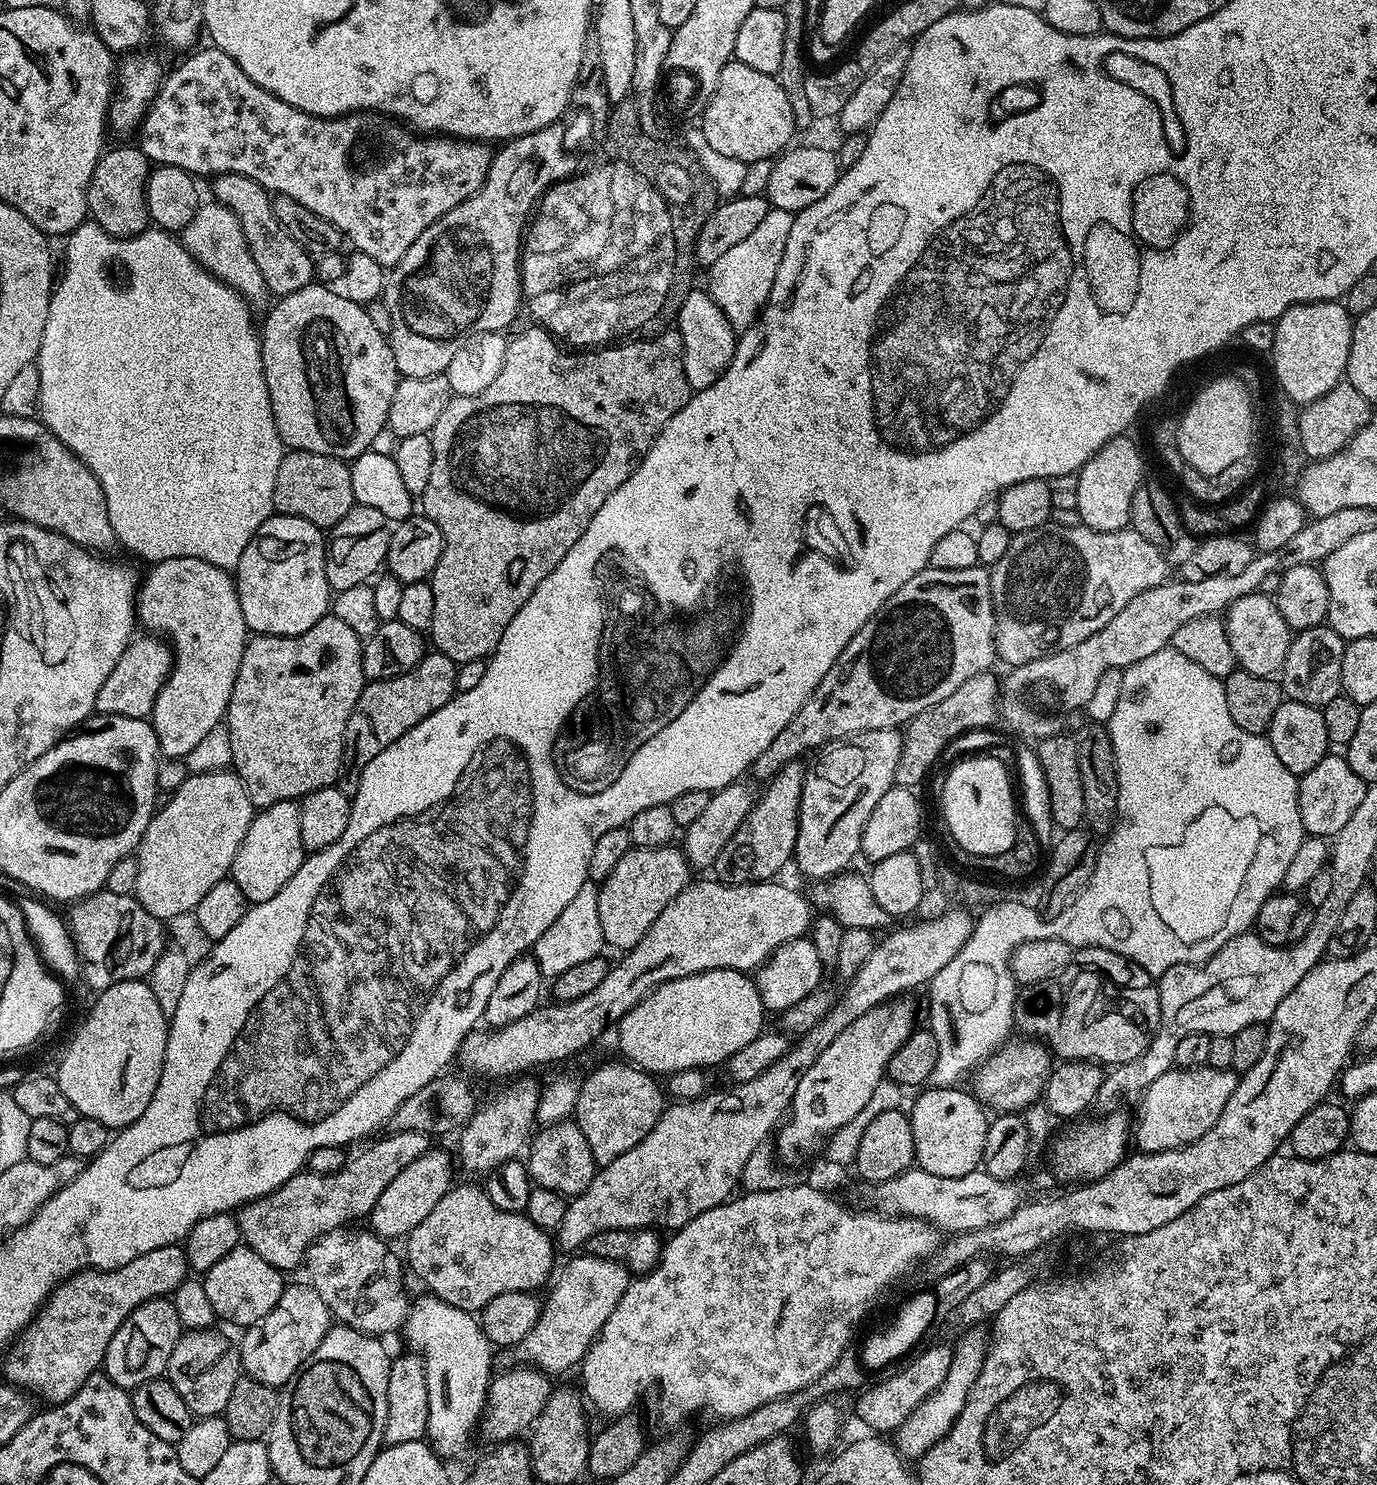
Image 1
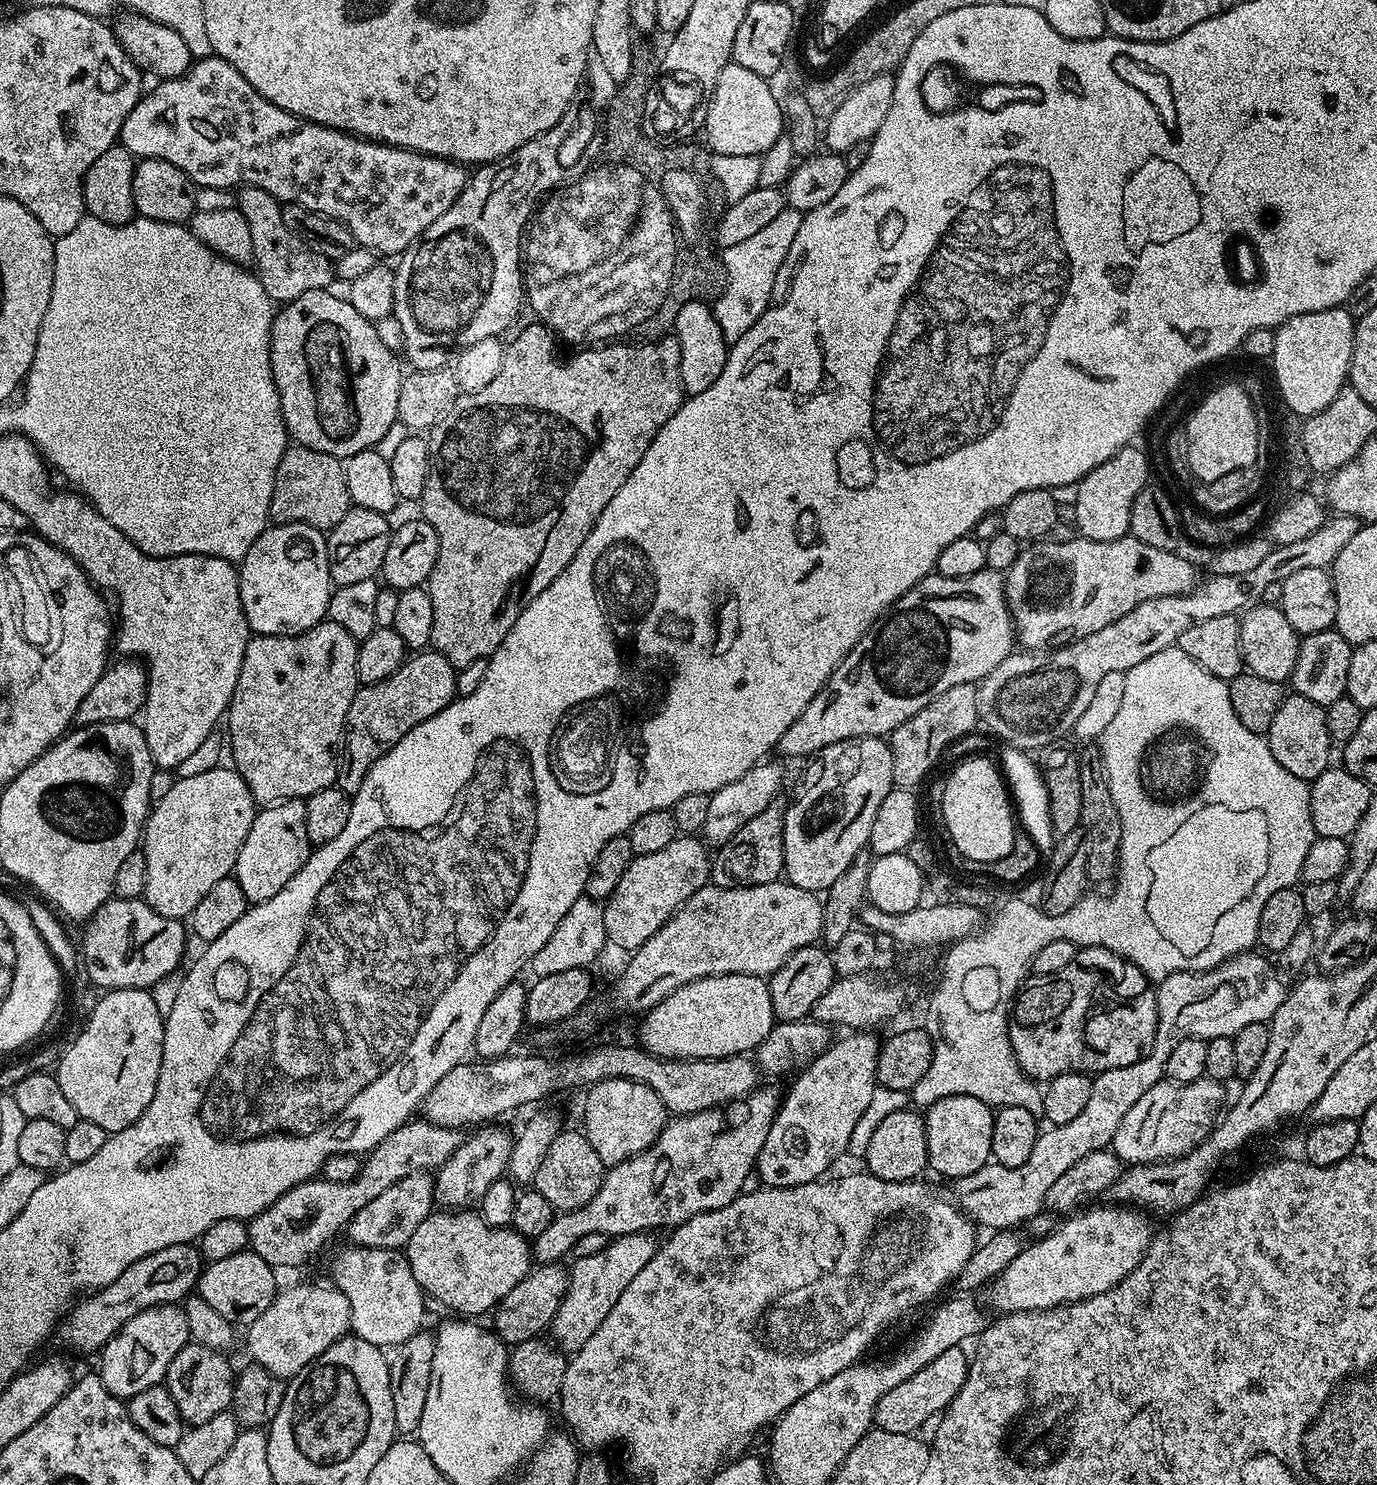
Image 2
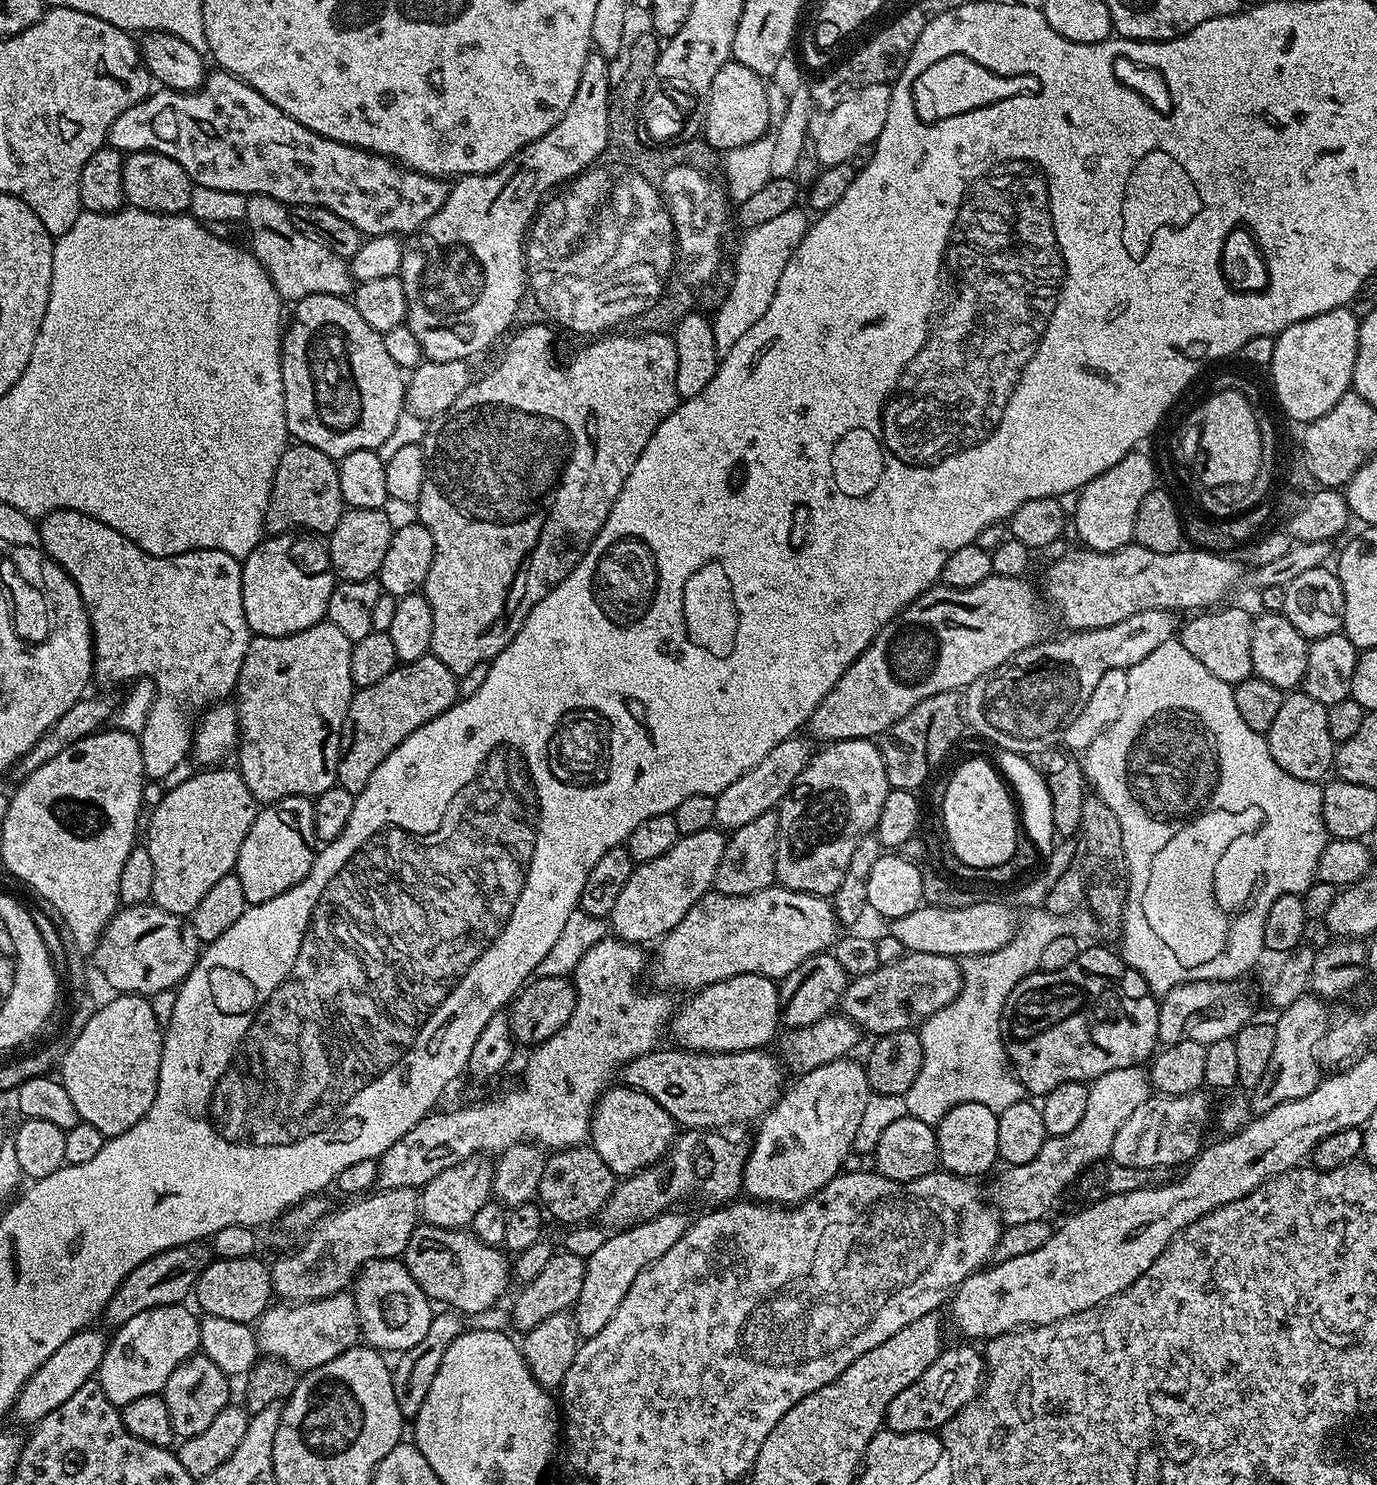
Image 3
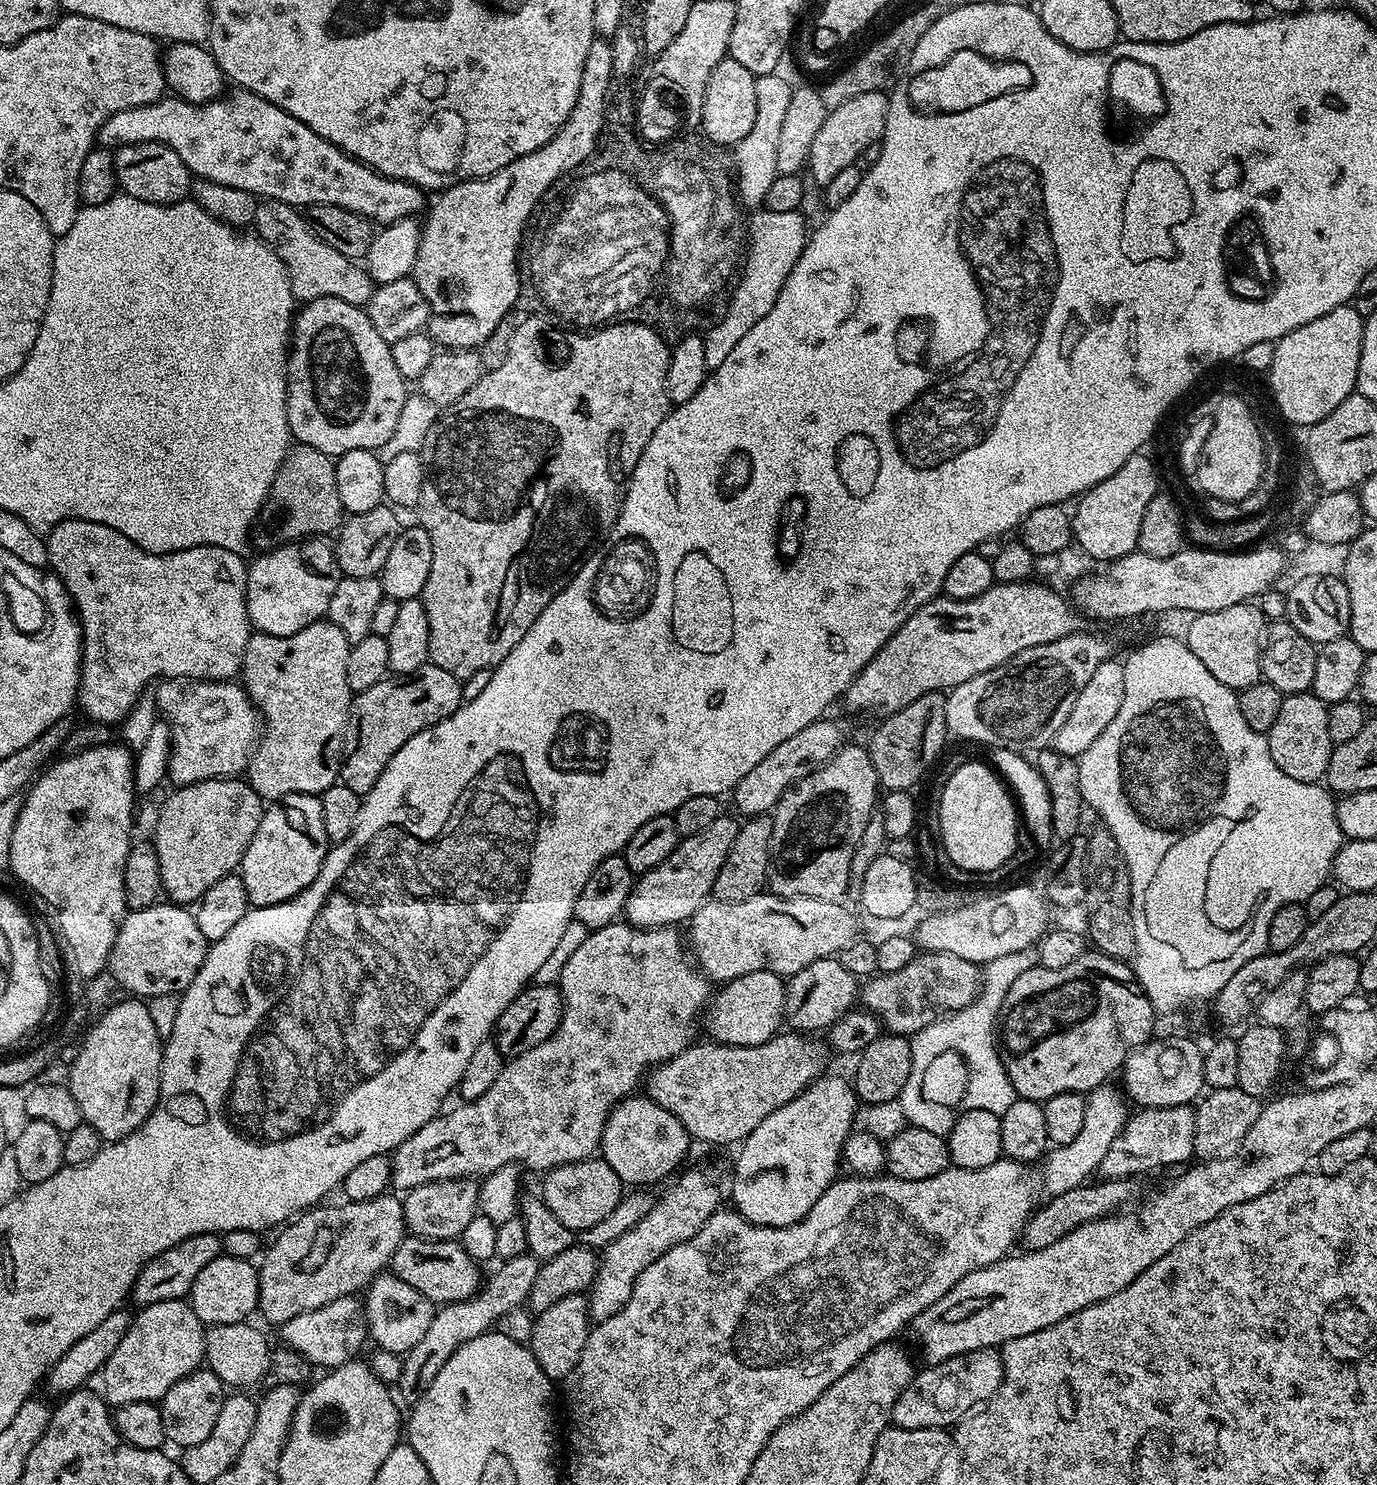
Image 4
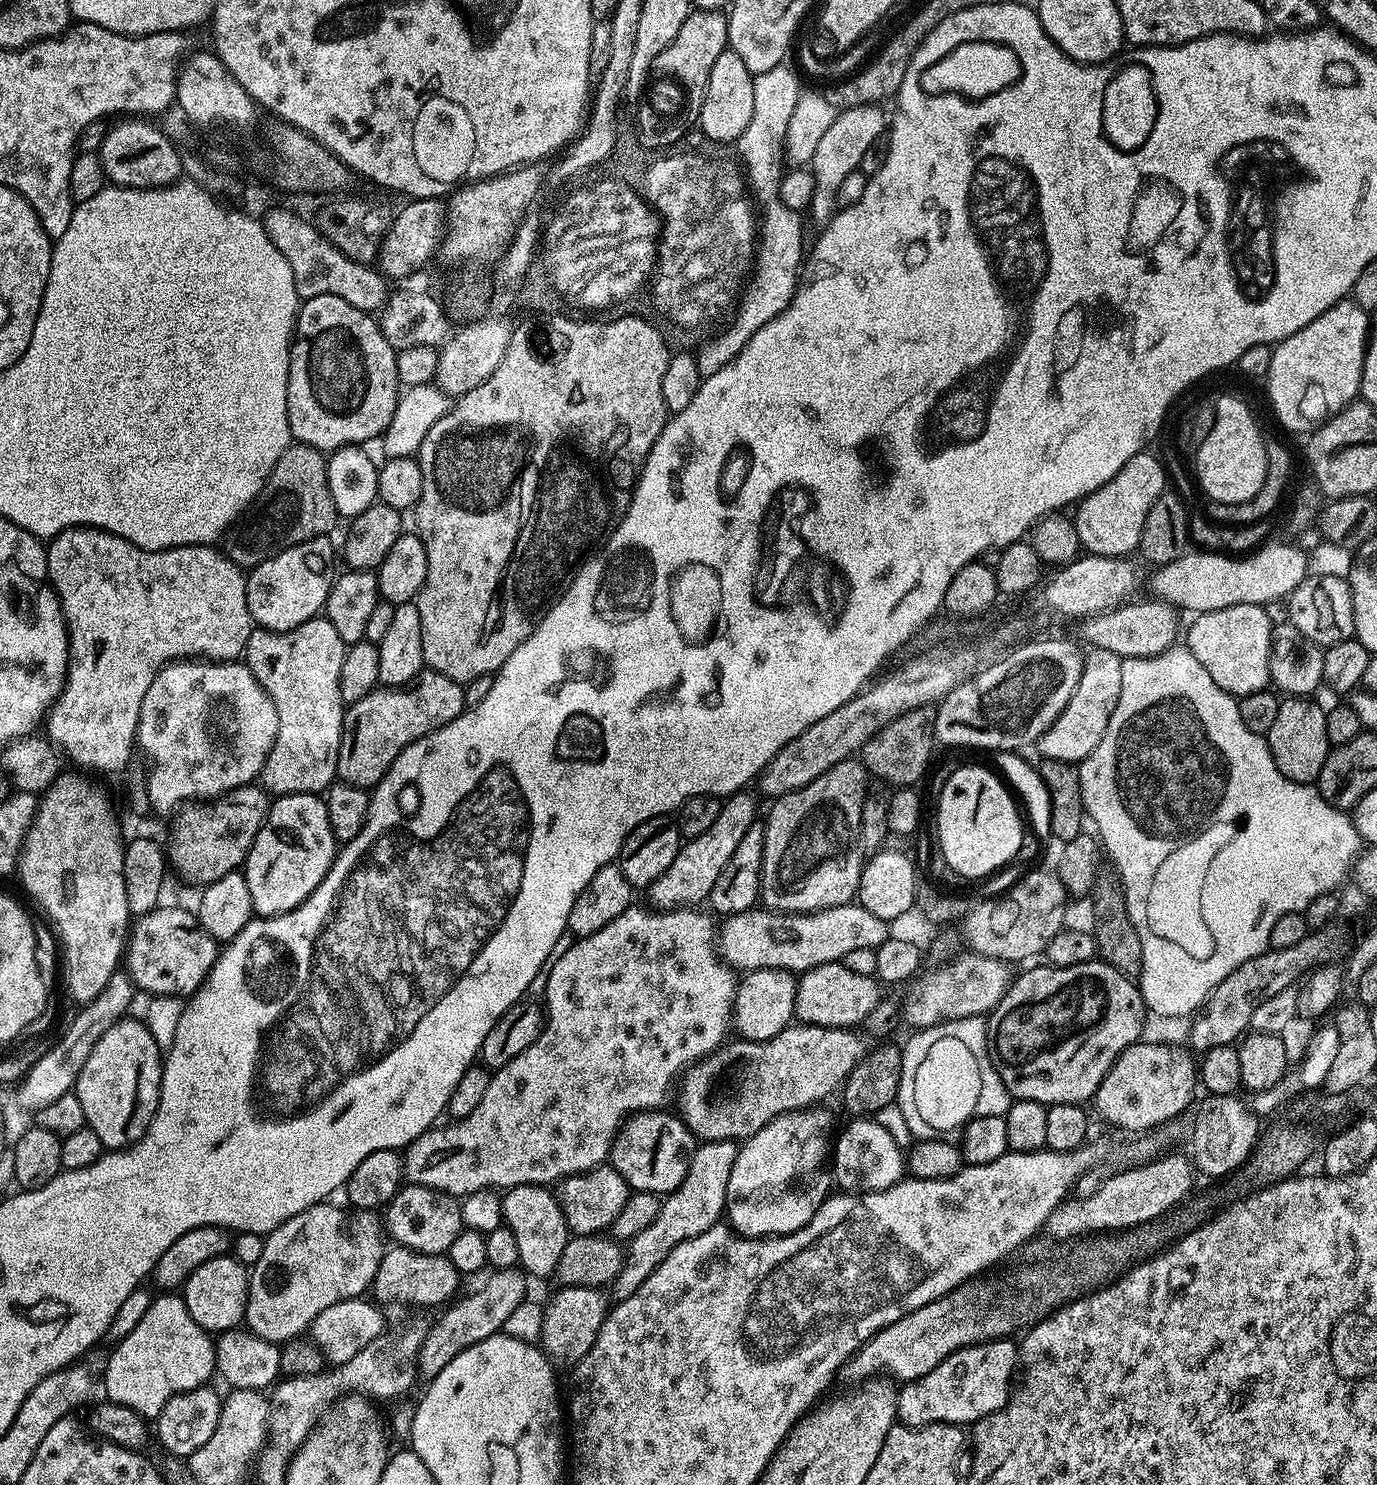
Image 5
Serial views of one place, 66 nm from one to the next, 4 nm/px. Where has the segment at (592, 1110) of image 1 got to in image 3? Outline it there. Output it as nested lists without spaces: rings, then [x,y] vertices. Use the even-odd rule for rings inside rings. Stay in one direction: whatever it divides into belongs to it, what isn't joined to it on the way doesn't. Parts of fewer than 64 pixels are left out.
[[[627,1086],[616,1087],[609,1087],[596,1101],[596,1109],[592,1111],[590,1147],[606,1166],[610,1166],[615,1176],[623,1178],[661,1160],[678,1135],[678,1125],[662,1106],[658,1106],[658,1102],[654,1102],[654,1098],[650,1098],[650,1094],[642,1094]]]

